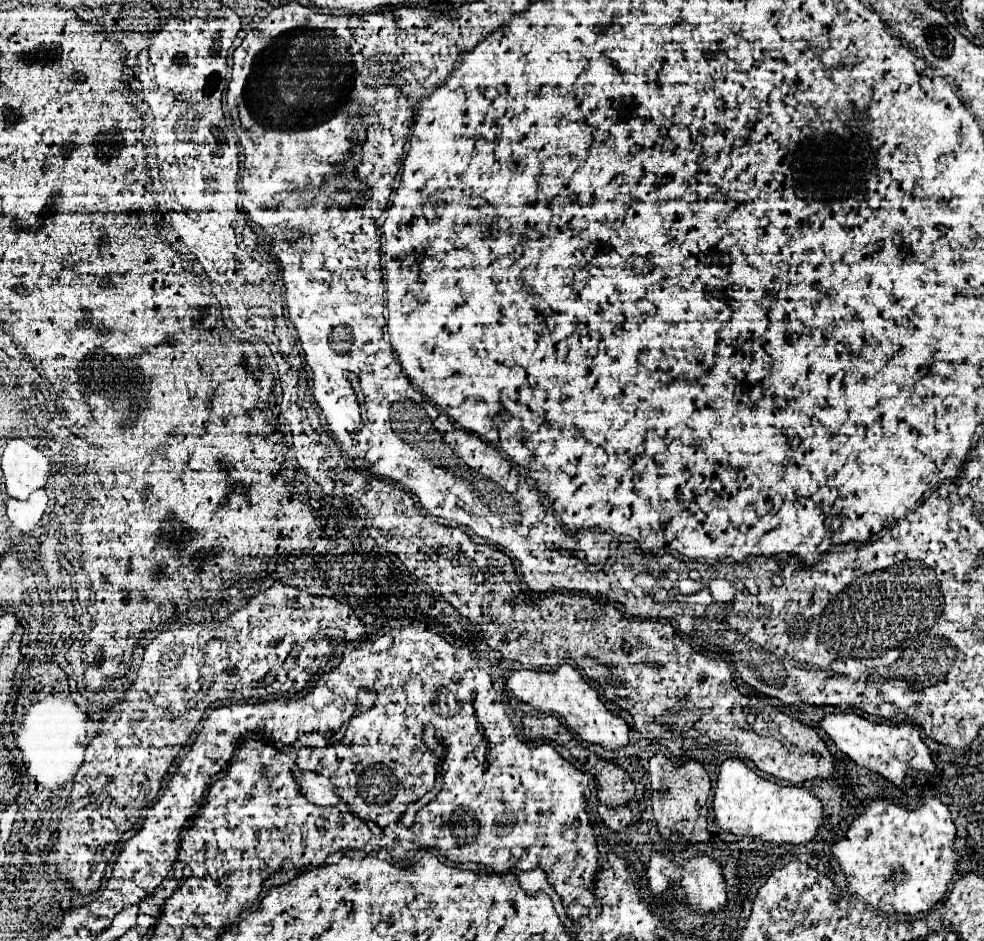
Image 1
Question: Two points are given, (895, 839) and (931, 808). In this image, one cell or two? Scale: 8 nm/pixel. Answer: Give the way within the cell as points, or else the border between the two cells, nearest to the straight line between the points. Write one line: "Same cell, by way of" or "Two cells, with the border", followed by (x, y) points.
Same cell, by way of (910, 825)

